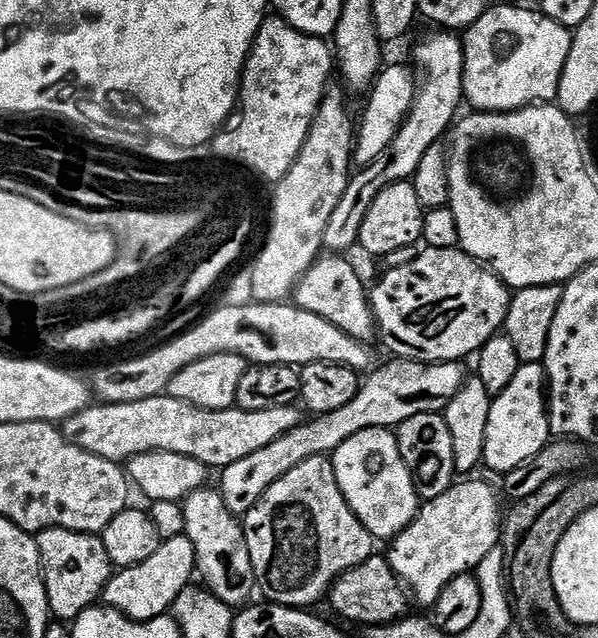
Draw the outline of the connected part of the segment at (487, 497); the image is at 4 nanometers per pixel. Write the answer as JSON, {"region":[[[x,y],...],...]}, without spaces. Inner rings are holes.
{"region":[[[474,478],[465,479],[465,484],[457,482],[446,494],[421,503],[410,527],[394,537],[392,549],[386,552],[388,565],[420,604],[434,606],[454,578],[479,569],[482,558],[501,543],[500,500],[486,481],[470,479]]]}

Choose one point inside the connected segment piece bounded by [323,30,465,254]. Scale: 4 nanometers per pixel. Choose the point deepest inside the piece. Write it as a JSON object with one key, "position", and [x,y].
{"position":[439,61]}

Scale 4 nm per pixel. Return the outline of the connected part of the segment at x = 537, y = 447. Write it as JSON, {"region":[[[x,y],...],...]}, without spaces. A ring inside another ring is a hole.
{"region":[[[543,363],[521,364],[510,386],[492,400],[486,424],[483,463],[489,464],[499,474],[507,474],[529,464],[549,444],[547,382],[548,373],[544,371]]]}

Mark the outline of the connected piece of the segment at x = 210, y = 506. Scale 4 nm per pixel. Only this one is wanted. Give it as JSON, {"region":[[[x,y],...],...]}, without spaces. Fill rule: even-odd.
{"region":[[[212,486],[191,492],[184,497],[182,503],[186,518],[184,535],[194,546],[196,572],[199,579],[200,576],[204,579],[203,587],[229,609],[236,610],[247,605],[253,599],[252,592],[254,596],[256,575],[250,562],[250,550],[246,546],[241,521],[228,509],[222,494]]]}

